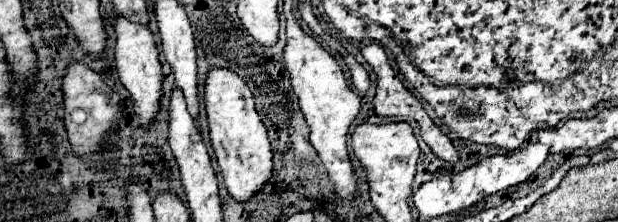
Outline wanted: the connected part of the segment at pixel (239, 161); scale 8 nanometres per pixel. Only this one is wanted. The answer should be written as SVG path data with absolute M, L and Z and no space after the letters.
M212 65L206 73L204 99L210 141L224 175L224 185L236 201L246 201L262 189L272 173L272 149L266 137L266 127L254 107L254 95L232 69Z

